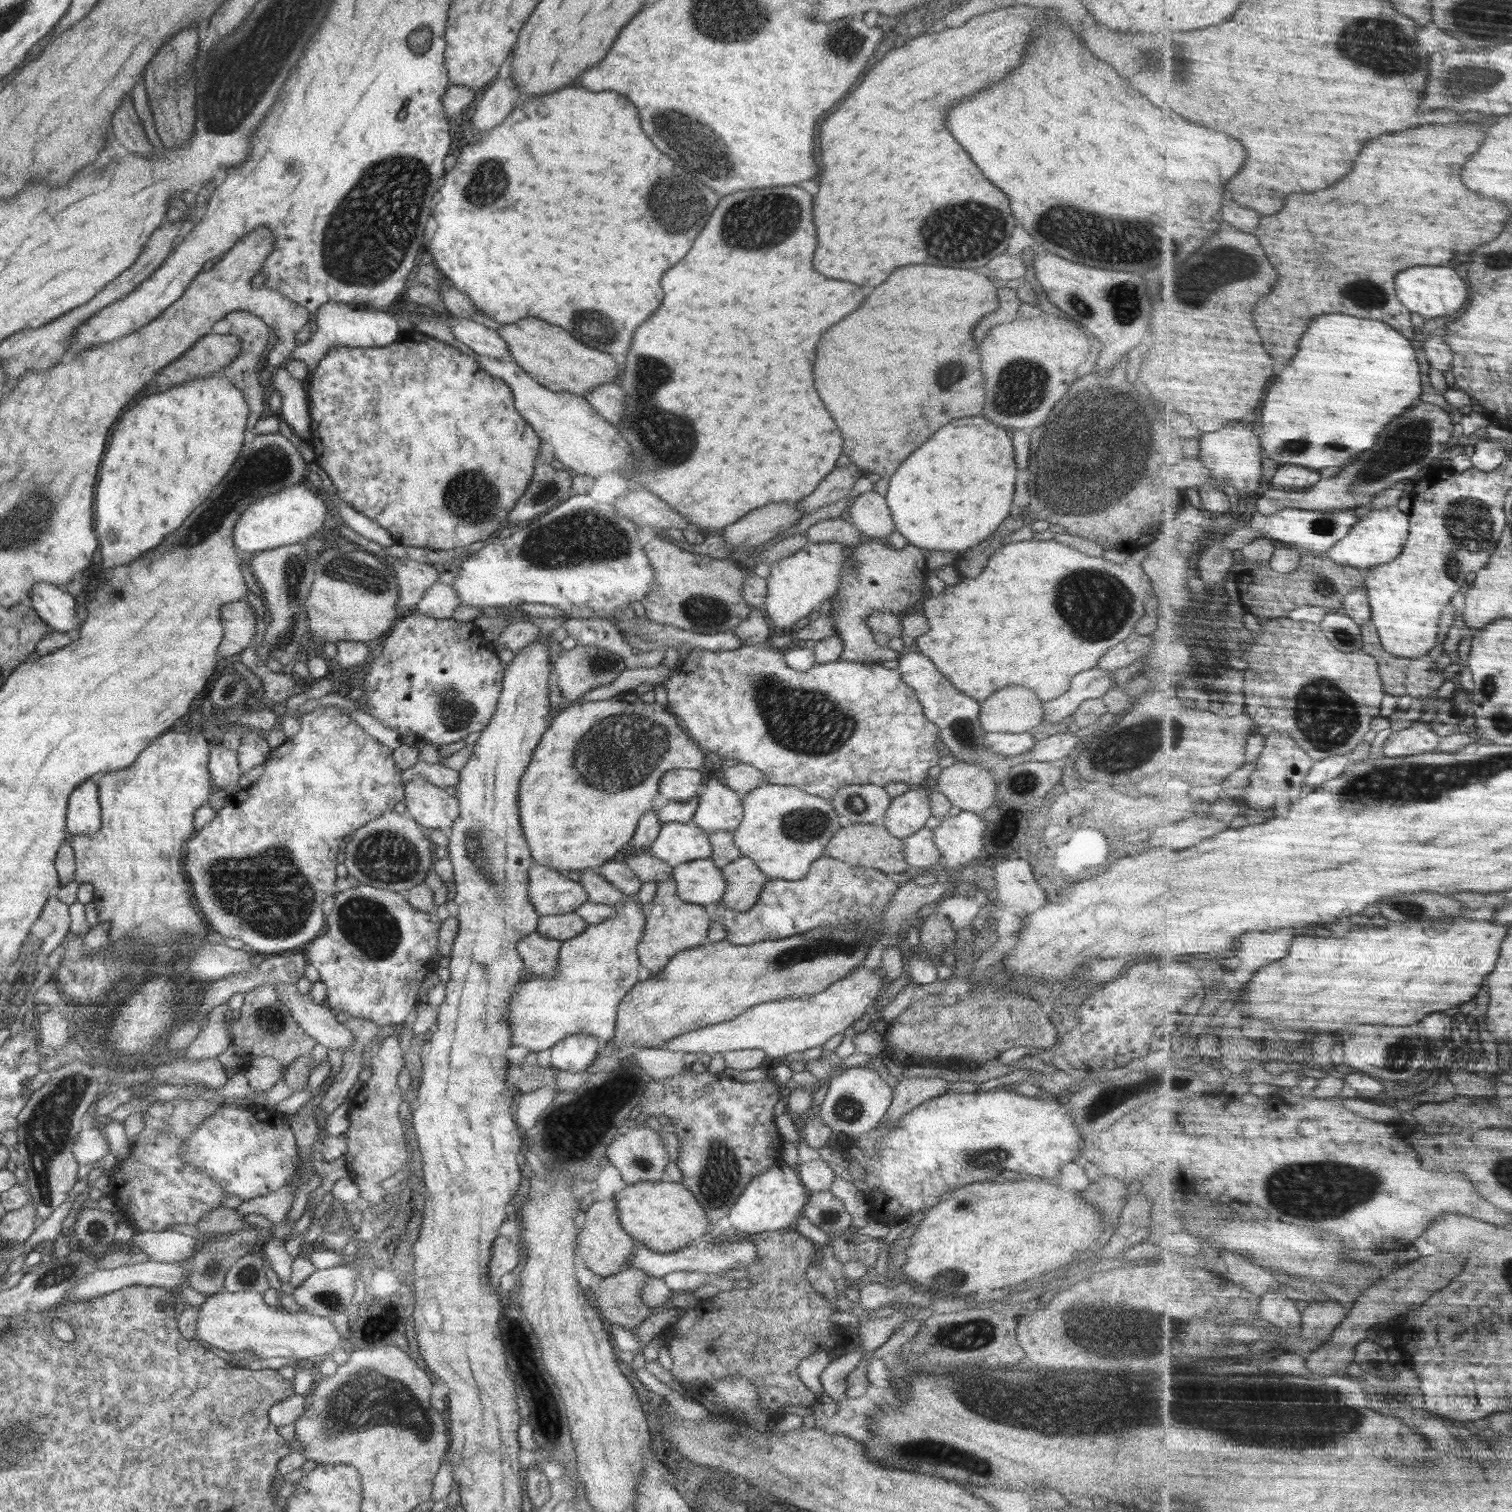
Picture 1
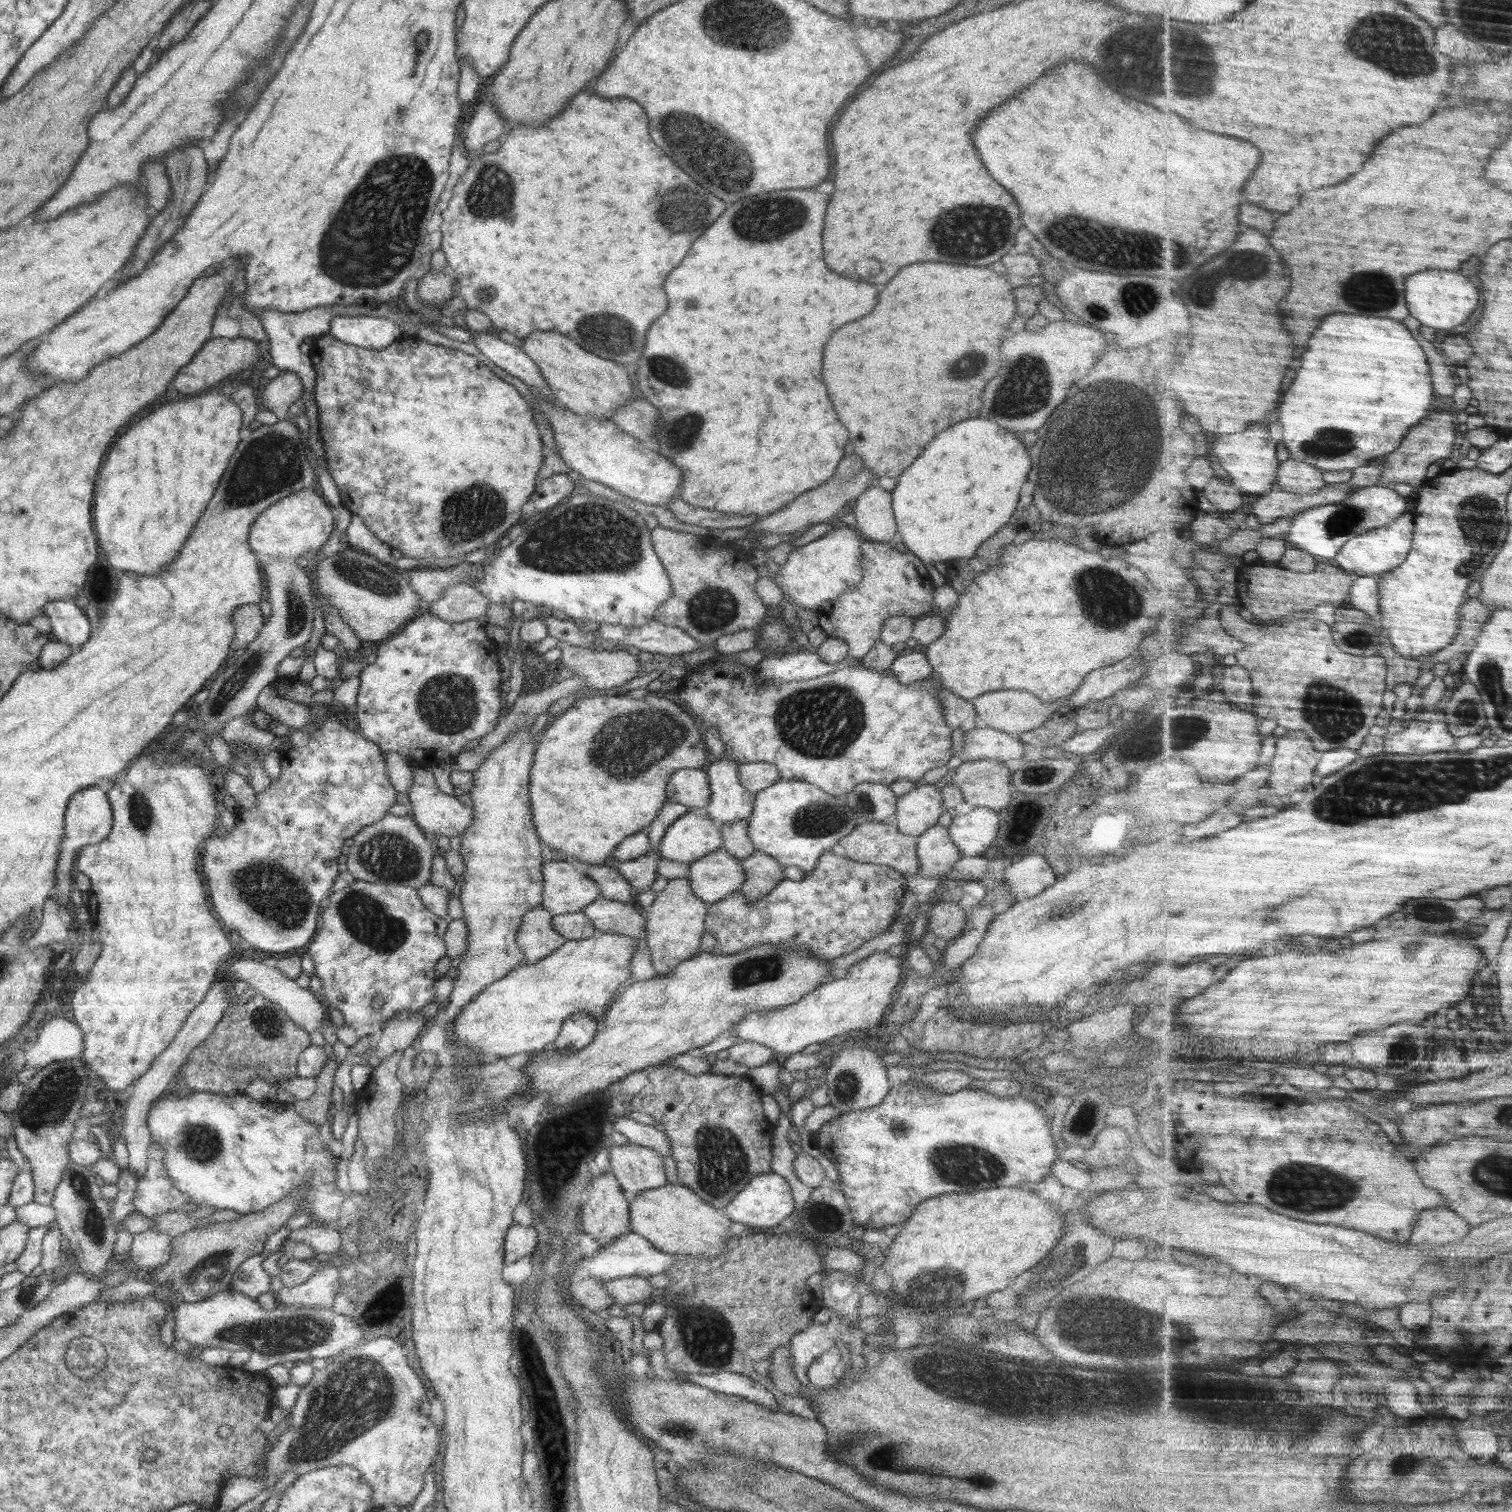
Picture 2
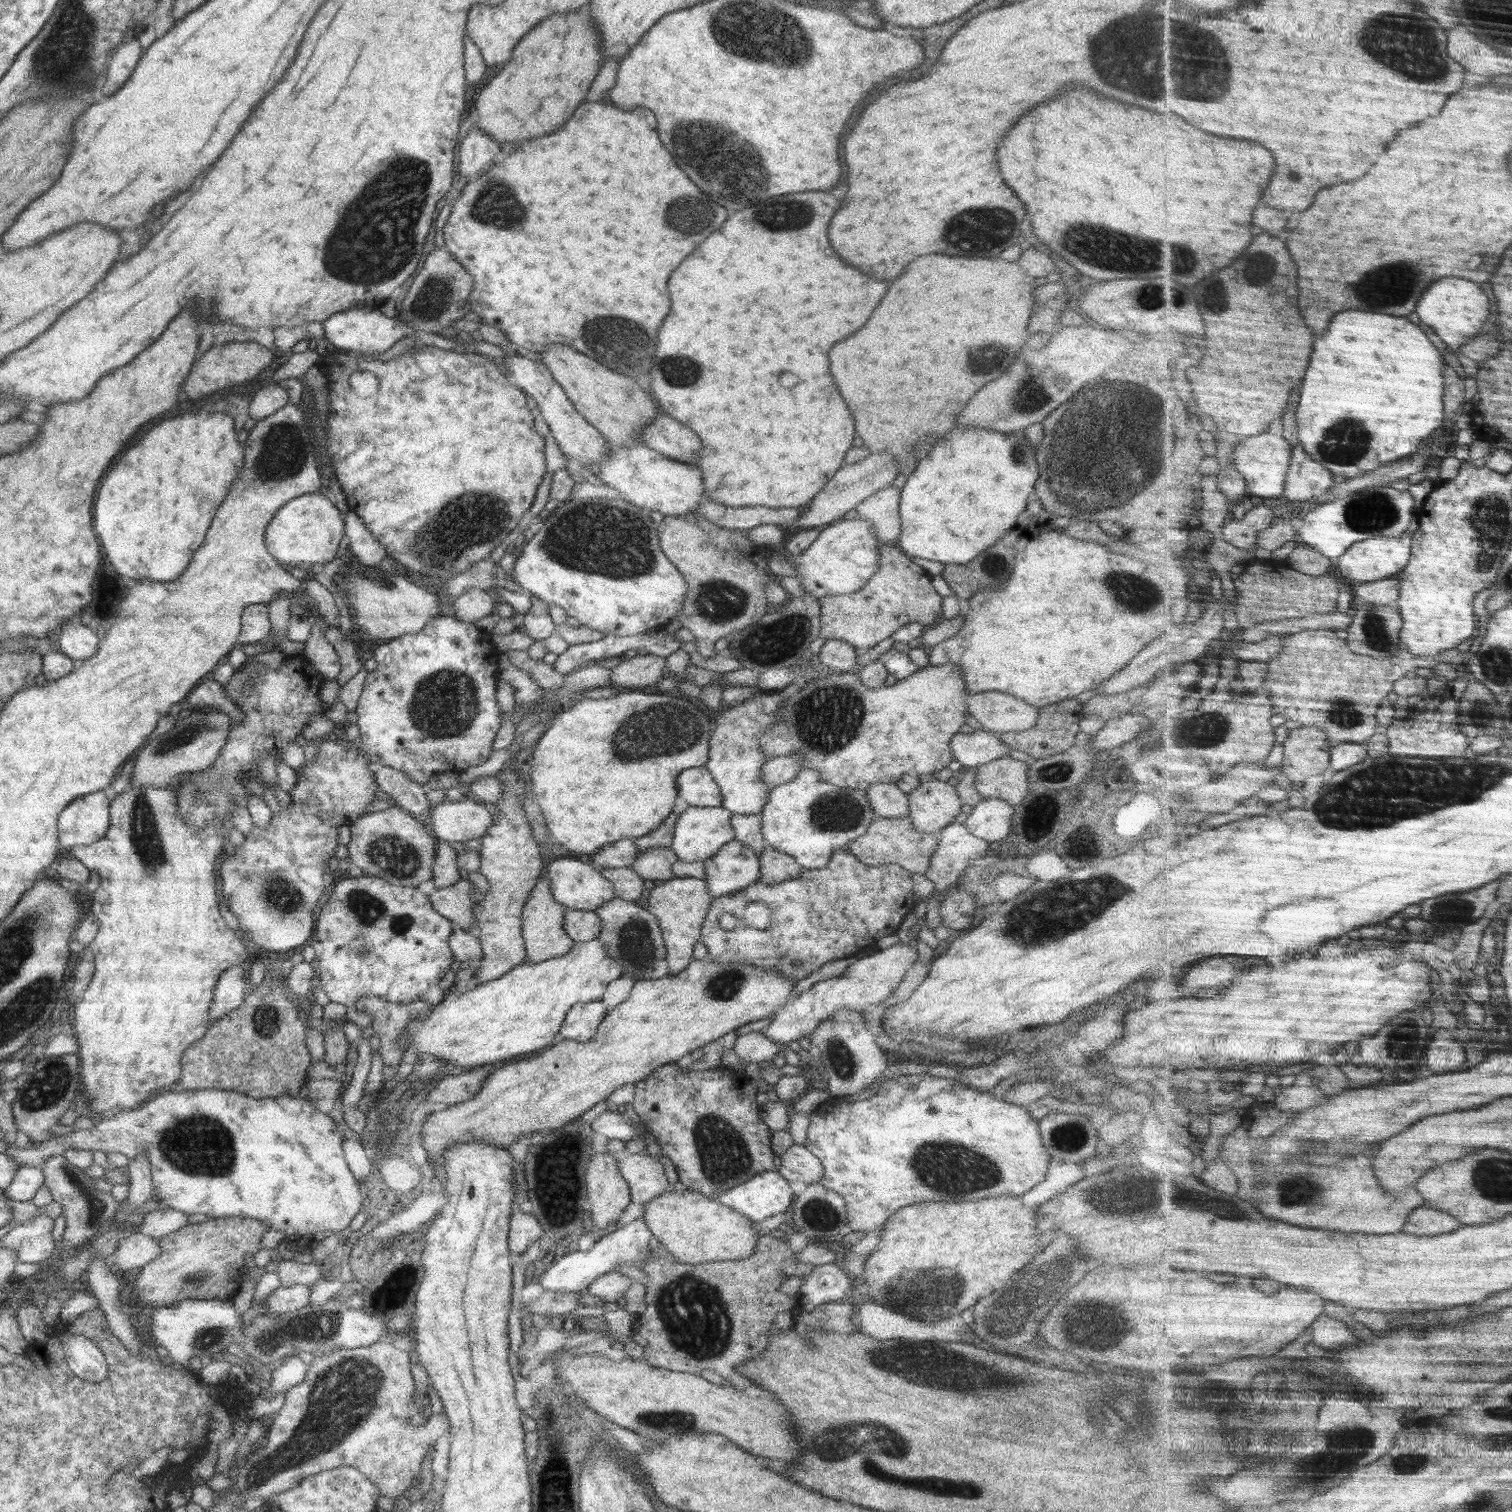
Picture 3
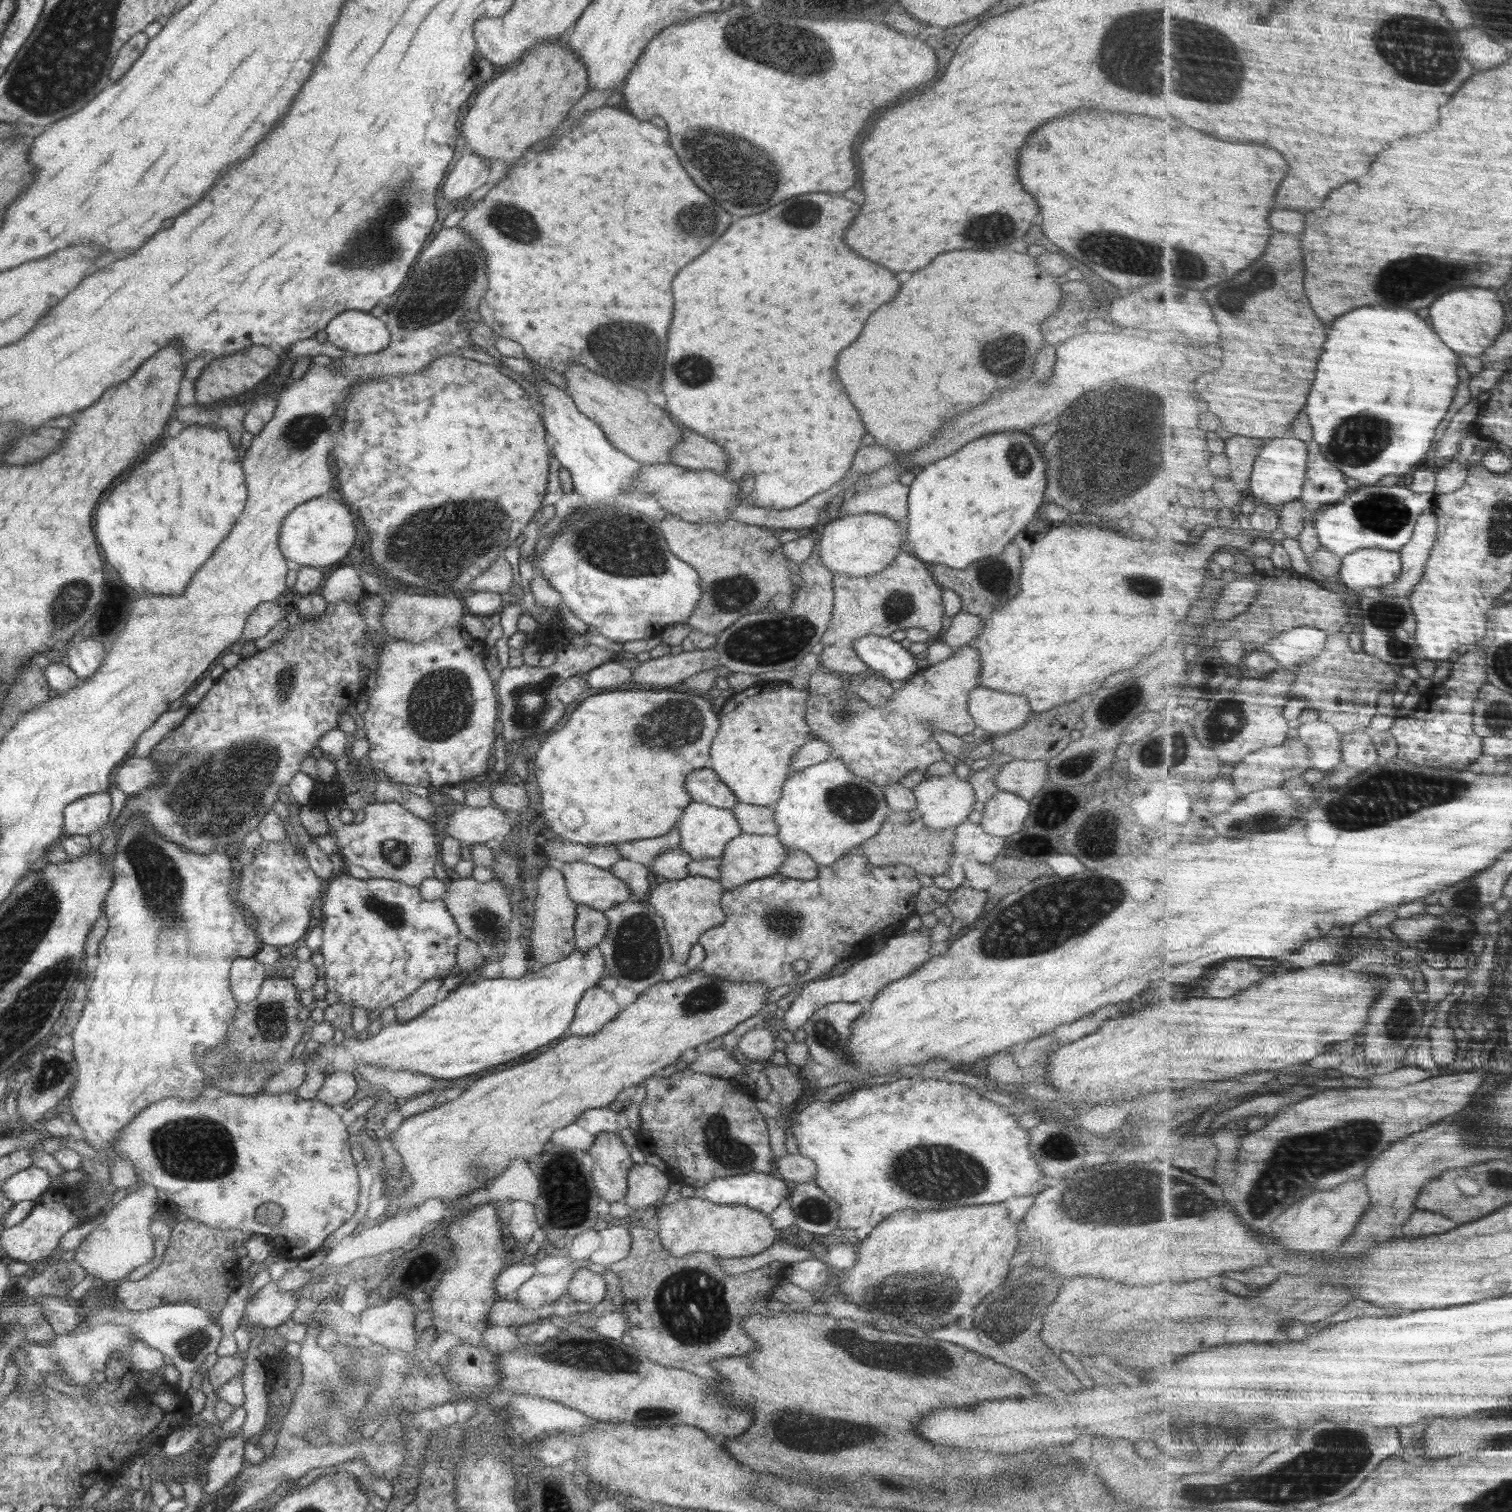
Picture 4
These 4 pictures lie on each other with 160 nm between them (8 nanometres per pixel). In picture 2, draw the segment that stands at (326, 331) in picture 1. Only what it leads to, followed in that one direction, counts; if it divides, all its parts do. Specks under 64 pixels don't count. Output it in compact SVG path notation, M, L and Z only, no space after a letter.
M334 316L329 334L345 344L373 350L383 350L402 336L392 320L372 316Z

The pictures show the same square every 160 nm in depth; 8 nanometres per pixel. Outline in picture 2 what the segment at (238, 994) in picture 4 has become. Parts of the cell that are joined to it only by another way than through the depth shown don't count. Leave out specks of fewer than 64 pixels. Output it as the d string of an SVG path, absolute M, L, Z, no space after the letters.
M218 980L208 989L202 1002L190 1011L182 1028L175 1034L174 1040L168 1045L168 1048L156 1057L150 1069L133 1084L134 1093L132 1093L132 1097L122 1104L124 1123L123 1128L120 1129L120 1134L127 1144L129 1152L128 1169L136 1178L140 1178L147 1171L149 1149L153 1145L147 1125L147 1114L152 1103L164 1094L164 1090L168 1088L168 1084L172 1080L176 1080L180 1066L187 1061L189 1052L208 1038L208 1035L215 1029L217 1022L222 1018L225 1008L230 1007L231 1003L233 1003L232 985Z

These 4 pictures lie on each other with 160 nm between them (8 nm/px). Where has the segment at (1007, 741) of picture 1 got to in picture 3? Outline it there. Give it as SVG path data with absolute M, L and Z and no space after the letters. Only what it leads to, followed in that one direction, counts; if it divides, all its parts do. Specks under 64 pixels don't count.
M978 729L972 733L956 733L950 741L953 758L961 762L964 769L986 764L1008 755L1012 748L998 734Z

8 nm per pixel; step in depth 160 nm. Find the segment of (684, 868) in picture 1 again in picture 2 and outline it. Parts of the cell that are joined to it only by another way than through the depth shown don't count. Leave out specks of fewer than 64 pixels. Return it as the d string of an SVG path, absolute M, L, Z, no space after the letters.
M720 847L713 853L708 853L707 856L690 863L688 880L692 892L705 903L721 901L729 894L740 891L745 881L740 862L734 856L730 856L730 853L724 847Z

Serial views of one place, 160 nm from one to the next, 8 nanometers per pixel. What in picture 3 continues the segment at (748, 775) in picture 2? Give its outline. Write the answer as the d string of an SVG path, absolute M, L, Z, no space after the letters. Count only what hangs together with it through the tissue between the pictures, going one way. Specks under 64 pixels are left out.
M796 753L767 759L761 770L761 777L767 789L774 789L775 786L794 780L801 769L801 762L803 762L803 758Z

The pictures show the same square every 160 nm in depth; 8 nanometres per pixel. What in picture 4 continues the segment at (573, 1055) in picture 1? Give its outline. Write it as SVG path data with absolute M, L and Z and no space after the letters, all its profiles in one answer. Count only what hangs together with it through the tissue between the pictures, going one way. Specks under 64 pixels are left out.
M601 985L589 988L578 1001L568 1035L595 1035L604 1025L617 1017L620 1005Z

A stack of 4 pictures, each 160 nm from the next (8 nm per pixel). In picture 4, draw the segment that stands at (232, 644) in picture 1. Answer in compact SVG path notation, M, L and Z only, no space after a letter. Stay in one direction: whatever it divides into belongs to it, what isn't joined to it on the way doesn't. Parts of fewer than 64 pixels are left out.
M275 601L261 602L247 618L242 640L263 640L285 616L287 610Z

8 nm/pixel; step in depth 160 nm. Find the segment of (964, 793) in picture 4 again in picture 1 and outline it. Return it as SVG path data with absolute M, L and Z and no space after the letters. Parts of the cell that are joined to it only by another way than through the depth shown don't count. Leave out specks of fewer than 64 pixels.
M924 786L912 787L901 796L891 797L890 805L879 823L888 830L888 834L900 840L914 835L925 827L932 816L929 794L930 789Z

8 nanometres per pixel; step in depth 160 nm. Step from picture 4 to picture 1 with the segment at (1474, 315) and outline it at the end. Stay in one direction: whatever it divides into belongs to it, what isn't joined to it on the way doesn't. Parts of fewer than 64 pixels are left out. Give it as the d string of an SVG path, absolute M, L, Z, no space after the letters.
M1416 266L1416 268L1400 274L1400 282L1396 286L1398 286L1400 300L1408 309L1413 314L1420 314L1428 320L1460 312L1470 298L1470 290L1468 290L1466 282L1462 280L1462 276L1458 274L1458 270L1448 268L1448 266L1428 266L1428 268Z

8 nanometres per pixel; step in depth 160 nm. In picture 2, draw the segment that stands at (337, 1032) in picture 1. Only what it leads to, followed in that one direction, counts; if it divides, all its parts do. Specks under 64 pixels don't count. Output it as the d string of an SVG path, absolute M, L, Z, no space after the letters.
M234 958L235 961L230 964L230 972L234 974L237 980L243 980L251 988L255 994L260 994L263 998L271 1000L282 1007L282 1010L300 1028L305 1031L318 1031L320 1033L320 1024L323 1020L329 1019L328 1008L321 1002L321 998L310 992L309 989L300 988L295 980L290 980L282 974L282 971L275 967L269 967L258 960L250 960L250 958Z

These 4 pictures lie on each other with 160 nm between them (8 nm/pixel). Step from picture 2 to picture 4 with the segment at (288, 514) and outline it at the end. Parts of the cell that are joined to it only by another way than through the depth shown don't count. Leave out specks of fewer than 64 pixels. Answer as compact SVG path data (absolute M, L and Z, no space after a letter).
M330 496L311 498L288 513L280 527L279 547L288 561L293 560L300 565L294 587L298 593L319 594L325 580L317 568L336 564L346 557L356 538L354 522L354 516L348 512L348 508Z

